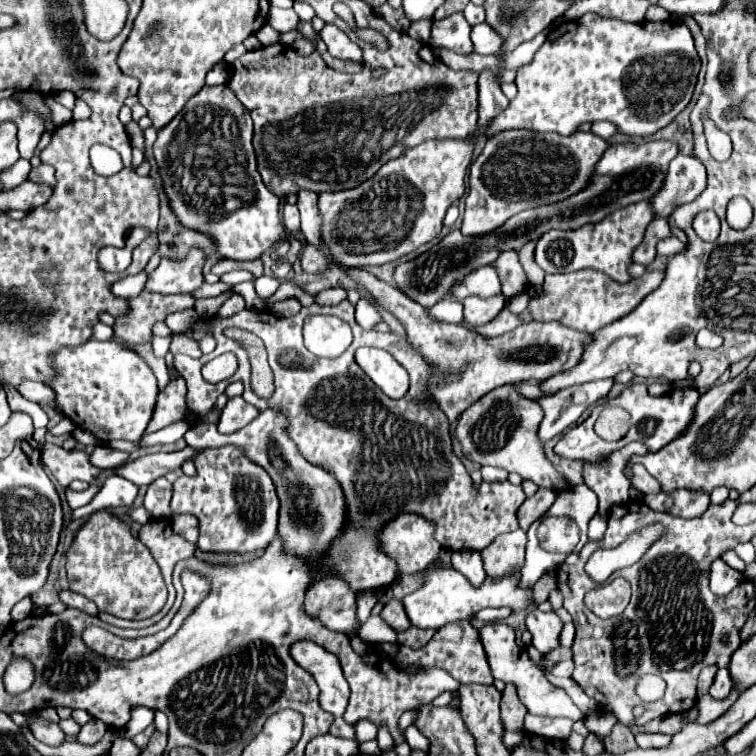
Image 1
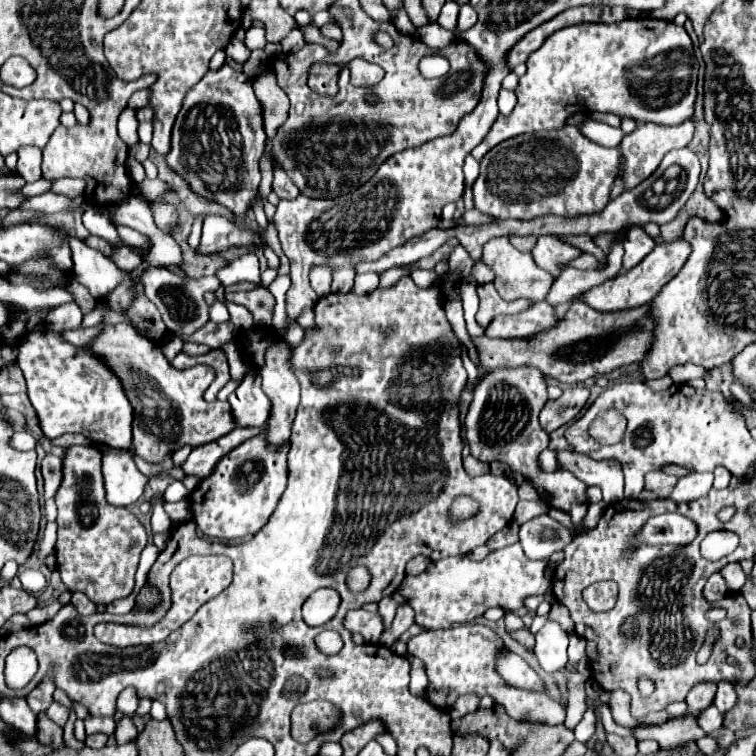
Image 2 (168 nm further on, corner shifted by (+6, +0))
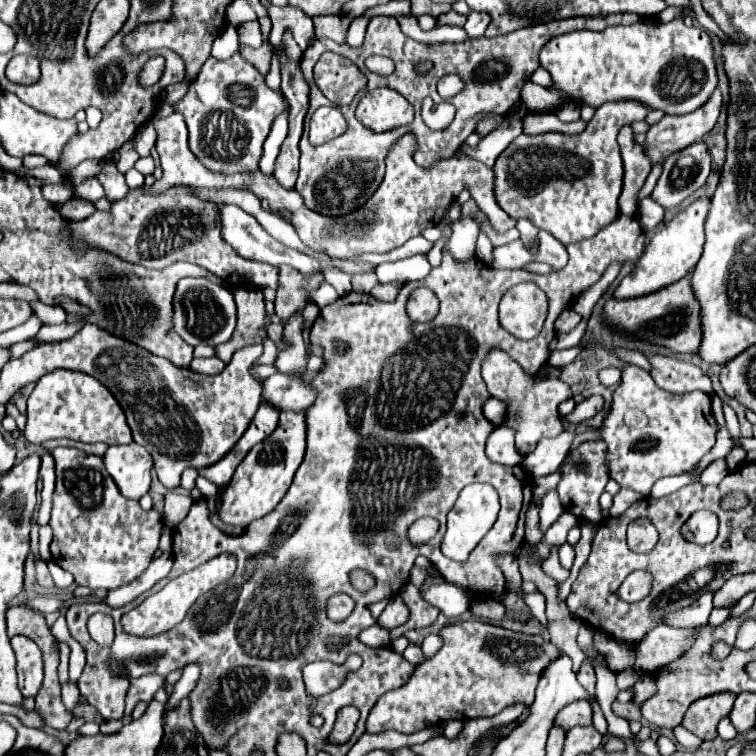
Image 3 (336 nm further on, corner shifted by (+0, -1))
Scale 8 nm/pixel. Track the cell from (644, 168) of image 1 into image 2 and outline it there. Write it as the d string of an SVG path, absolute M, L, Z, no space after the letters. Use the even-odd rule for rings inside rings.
M687 119L685 123L679 123L679 125L673 125L673 127L661 127L661 125L655 125L655 123L639 123L637 129L629 135L623 137L621 141L621 153L625 155L625 175L623 175L623 181L625 181L625 187L627 189L633 189L637 187L641 181L645 181L661 163L661 159L673 151L673 149L683 149L689 145L689 141L693 139L693 131L695 131L695 123L693 119Z

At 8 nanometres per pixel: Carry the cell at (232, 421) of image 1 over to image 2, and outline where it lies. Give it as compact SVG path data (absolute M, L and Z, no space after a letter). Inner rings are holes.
M249 369L243 383L229 397L235 423L239 427L263 427L269 419L269 397L261 389L261 375Z

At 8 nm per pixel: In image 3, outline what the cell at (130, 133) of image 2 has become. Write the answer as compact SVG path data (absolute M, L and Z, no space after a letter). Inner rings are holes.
M131 136L121 148L119 148L119 162L117 162L117 168L121 174L125 174L129 168L135 166L137 162L137 152L135 152L135 136Z

